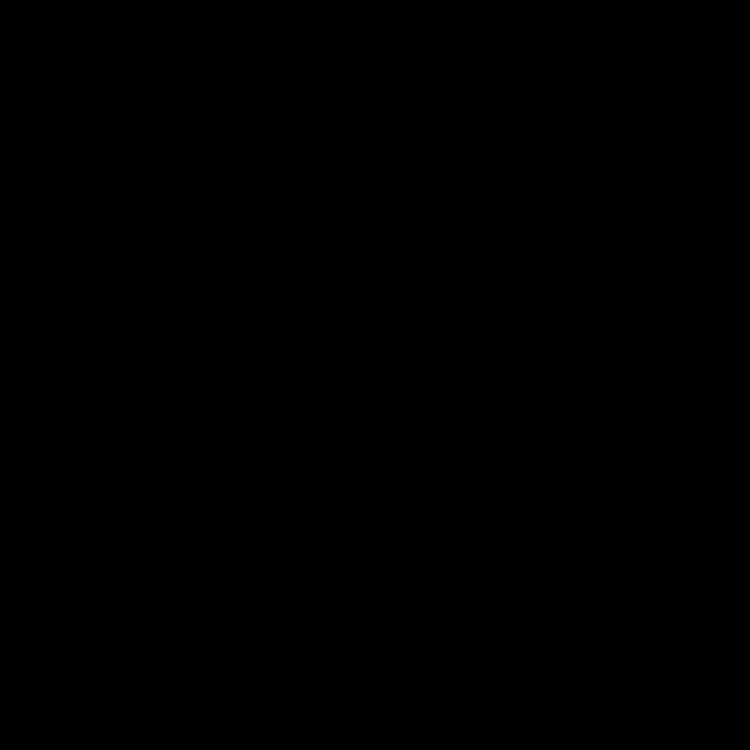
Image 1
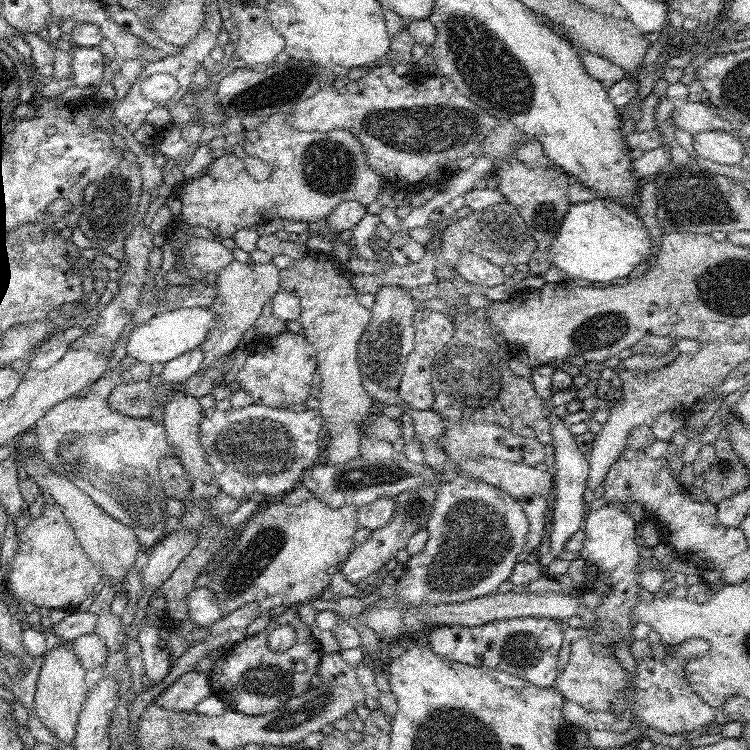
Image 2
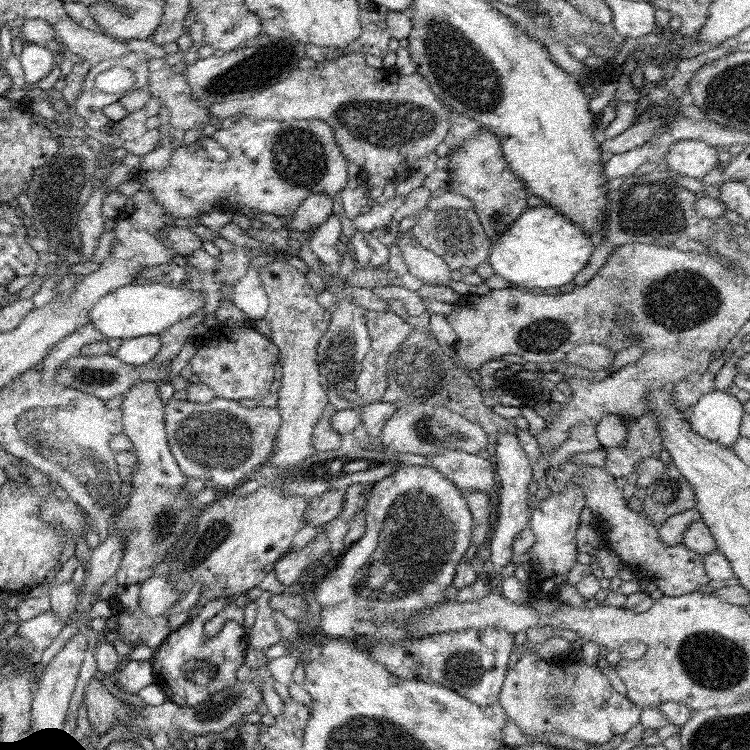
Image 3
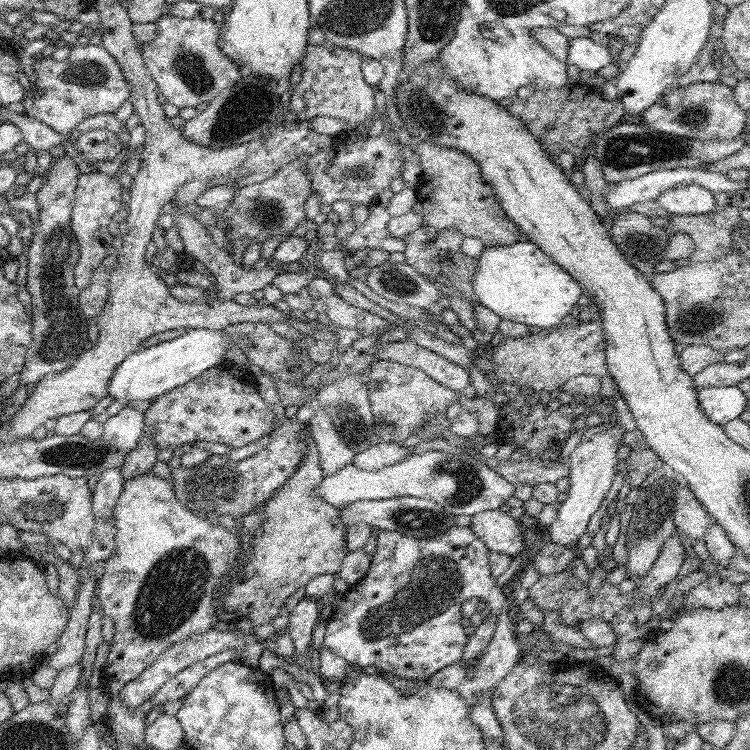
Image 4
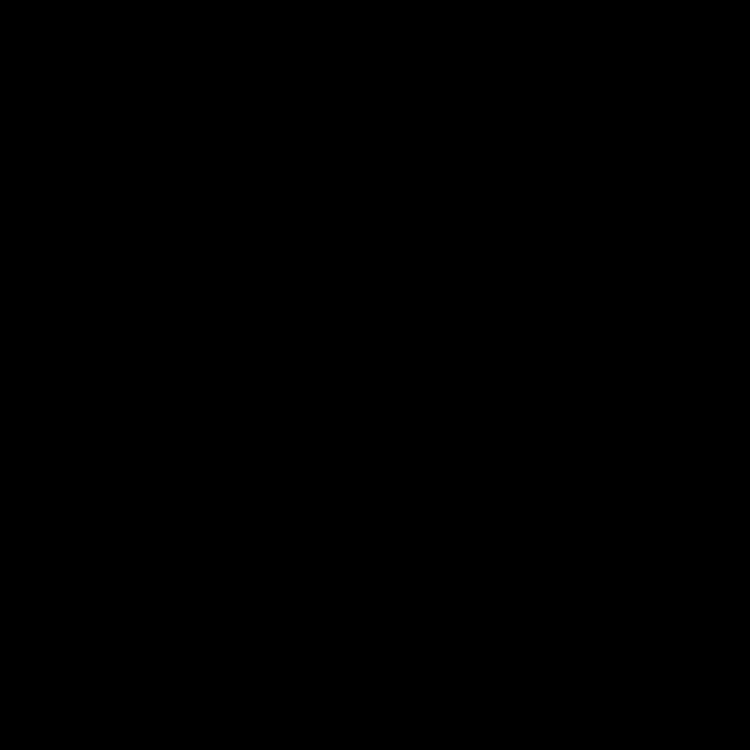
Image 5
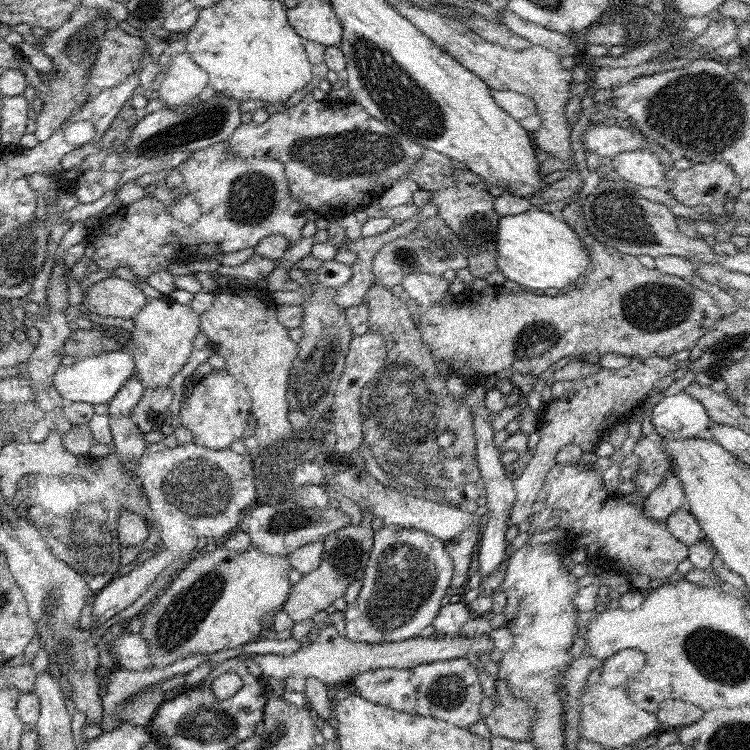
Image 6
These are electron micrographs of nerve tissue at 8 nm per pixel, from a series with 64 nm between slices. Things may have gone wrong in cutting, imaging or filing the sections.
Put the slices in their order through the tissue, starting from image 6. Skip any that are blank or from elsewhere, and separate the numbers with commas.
6, 2, 3, 4

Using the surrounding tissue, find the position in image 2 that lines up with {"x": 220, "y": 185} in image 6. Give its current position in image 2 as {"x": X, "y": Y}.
{"x": 298, "y": 151}

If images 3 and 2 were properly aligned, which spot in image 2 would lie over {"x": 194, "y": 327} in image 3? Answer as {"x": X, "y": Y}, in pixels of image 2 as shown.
{"x": 233, "y": 340}

